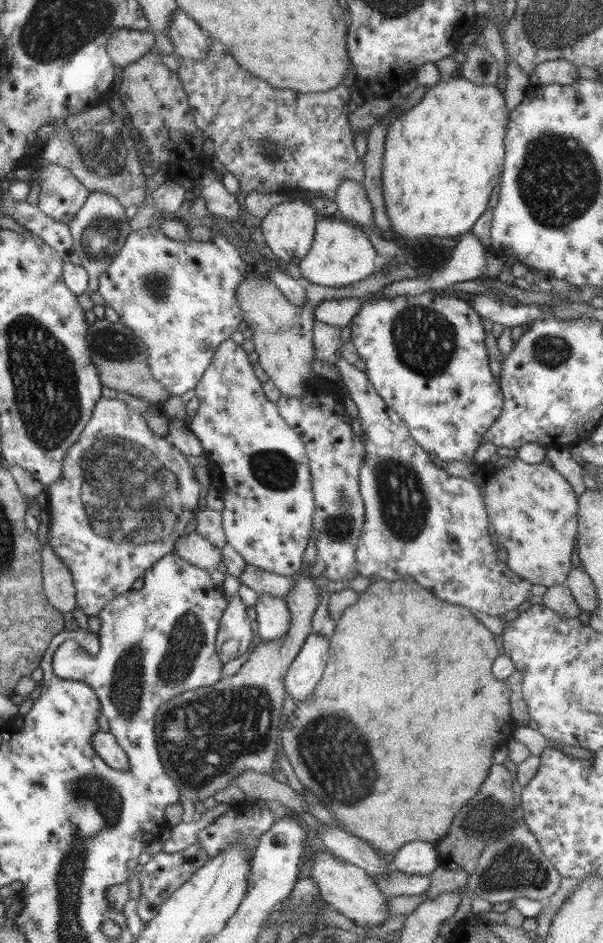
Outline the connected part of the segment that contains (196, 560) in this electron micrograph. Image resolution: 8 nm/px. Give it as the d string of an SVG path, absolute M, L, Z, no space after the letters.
M196 531L178 538L174 552L198 568L210 572L217 569L222 551Z

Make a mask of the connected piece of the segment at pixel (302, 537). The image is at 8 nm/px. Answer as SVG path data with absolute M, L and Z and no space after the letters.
M231 338L225 340L213 354L211 363L205 370L205 373L195 387L195 396L199 400L199 409L189 425L189 429L198 437L204 449L204 461L209 469L211 484L215 485L216 490L220 493L223 500L224 509L221 511L223 518L223 529L227 538L227 543L245 560L247 564L254 564L266 572L275 572L280 576L293 577L302 565L304 550L311 538L312 519L315 511L315 500L311 485L311 472L309 469L309 458L304 448L304 443L300 440L300 435L288 426L288 423L280 416L277 404L268 400L264 394L264 388L260 380L256 377L253 364L248 359L248 353L242 349L241 345Z

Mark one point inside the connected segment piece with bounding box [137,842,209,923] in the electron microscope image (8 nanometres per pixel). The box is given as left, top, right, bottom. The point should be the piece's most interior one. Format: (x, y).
(166, 872)

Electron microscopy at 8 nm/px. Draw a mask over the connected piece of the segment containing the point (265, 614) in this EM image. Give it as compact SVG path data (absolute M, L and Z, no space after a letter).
M260 595L256 601L256 613L258 634L263 641L280 640L292 624L292 613L288 611L286 597Z

